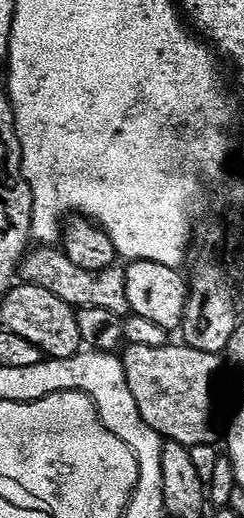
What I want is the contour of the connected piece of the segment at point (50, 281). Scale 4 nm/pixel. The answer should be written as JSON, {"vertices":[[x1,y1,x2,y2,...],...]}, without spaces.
{"vertices":[[34,247,25,254,20,266,20,277,23,282,44,287,56,295,56,299,64,299,64,303,78,309,84,307,104,307,117,317,125,318,130,313,128,295,124,291,125,268,115,263,103,269,85,269,76,267,72,259,58,247]]}

